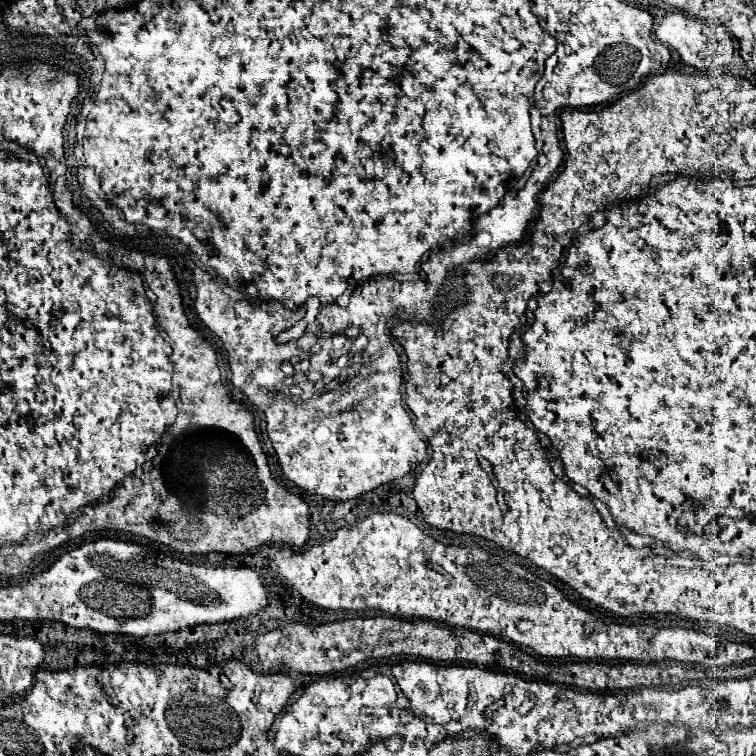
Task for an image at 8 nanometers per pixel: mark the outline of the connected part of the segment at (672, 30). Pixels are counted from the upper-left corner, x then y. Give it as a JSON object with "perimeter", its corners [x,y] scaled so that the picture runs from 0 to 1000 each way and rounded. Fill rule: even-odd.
{"perimeter":[[[894,15],[894,17],[884,17],[873,36],[868,38],[868,49],[878,57],[886,60],[889,65],[894,65],[902,75],[902,81],[907,86],[915,86],[921,91],[937,91],[939,89],[963,87],[971,70],[970,52],[963,40],[955,33],[937,33],[926,25],[913,25],[910,20]]]}

